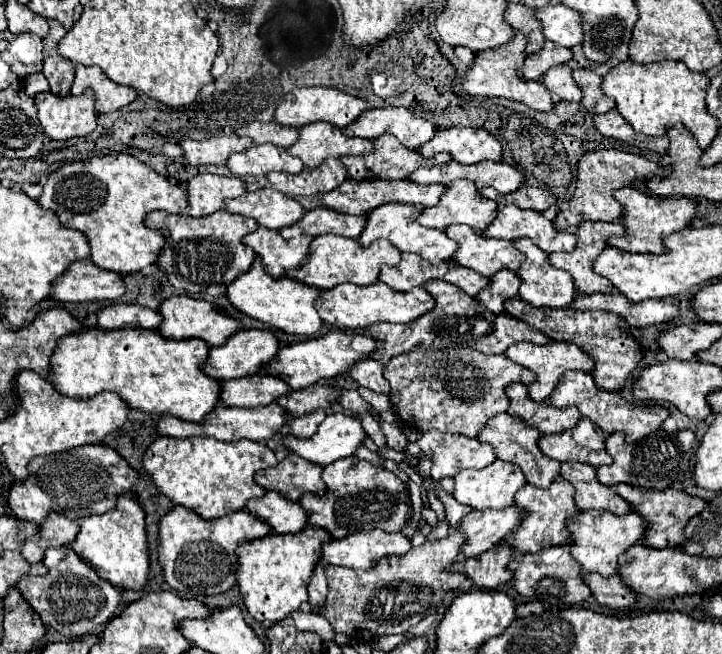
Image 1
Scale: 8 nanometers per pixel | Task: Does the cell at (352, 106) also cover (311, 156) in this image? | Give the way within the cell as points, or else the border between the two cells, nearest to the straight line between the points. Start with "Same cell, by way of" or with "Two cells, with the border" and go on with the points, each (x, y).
Two cells, with the border (299, 130), (300, 127), (315, 122), (331, 123), (336, 127), (342, 128)

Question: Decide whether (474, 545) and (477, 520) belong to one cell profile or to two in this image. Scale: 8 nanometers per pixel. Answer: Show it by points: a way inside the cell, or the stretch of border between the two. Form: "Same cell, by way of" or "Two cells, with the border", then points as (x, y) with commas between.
Same cell, by way of (471, 536)

